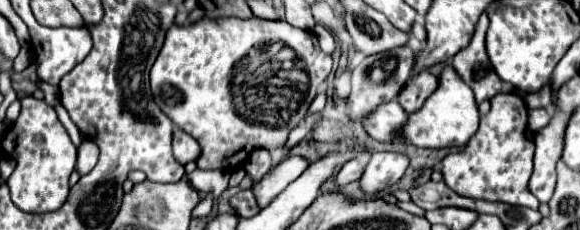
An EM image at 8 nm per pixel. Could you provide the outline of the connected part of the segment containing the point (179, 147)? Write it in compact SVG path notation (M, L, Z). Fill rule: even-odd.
M173 128L173 156L177 162L187 164L199 156L199 144L193 136L185 134L181 128Z

